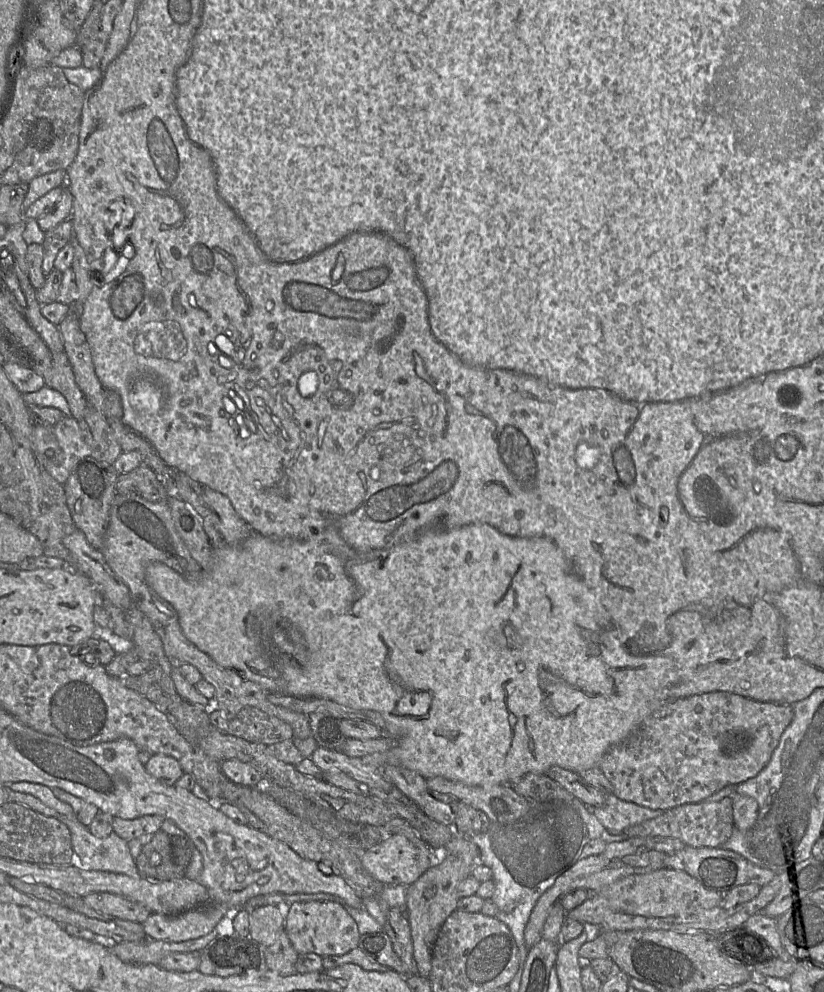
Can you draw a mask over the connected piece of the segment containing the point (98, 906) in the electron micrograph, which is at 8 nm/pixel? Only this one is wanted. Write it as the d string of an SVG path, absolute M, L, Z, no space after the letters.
M108 892L91 893L82 900L98 913L122 920L143 923L151 914L143 905Z

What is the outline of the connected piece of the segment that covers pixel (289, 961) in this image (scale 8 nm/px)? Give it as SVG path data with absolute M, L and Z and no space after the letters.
M285 931L281 932L275 942L264 950L267 968L281 976L298 973L296 971L298 955Z

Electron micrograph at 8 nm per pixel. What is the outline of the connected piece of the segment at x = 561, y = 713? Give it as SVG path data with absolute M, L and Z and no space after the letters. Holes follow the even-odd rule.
M476 523L447 531L428 530L421 533L413 540L394 545L390 548L361 552L354 550L347 545L340 537L335 526L325 526L315 535L304 540L296 540L292 538L269 538L252 531L242 543L236 546L224 544L218 547L212 547L209 567L206 569L202 568L197 579L187 580L175 570L161 562L154 562L148 565L145 572L145 578L148 585L160 597L169 602L177 611L179 623L185 637L198 649L207 653L220 666L233 669L245 679L258 683L267 693L294 697L324 698L353 709L373 710L380 713L385 721L384 735L393 738L395 744L385 753L374 753L361 757L364 763L371 764L374 767L383 767L390 764L415 771L426 779L441 776L470 786L511 785L528 773L546 774L552 766L559 766L576 773L581 773L593 767L598 767L602 757L610 748L626 741L654 711L664 703L669 702L660 702L658 700L658 693L664 686L667 686L673 681L673 661L664 656L636 656L628 653L621 645L616 633L611 627L609 615L598 600L596 594L574 572L570 561L567 559L563 551L552 540L546 537L513 537L501 533L489 524ZM280 627L289 629L295 627L300 630L305 638L308 648L308 654L304 662L300 662L299 659L285 653L280 648L275 639L275 634Z

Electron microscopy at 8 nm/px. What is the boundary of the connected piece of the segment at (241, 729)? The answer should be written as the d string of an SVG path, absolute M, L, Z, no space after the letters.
M251 706L242 708L229 721L228 733L265 745L294 738L293 729L287 722Z

